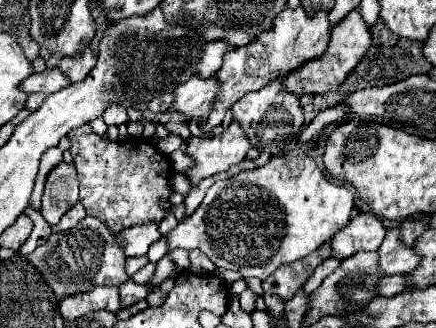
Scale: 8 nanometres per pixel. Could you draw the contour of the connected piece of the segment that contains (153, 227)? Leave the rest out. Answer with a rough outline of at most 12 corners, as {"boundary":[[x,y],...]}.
{"boundary":[[157,223],[121,233],[125,257],[145,255],[161,237]]}

